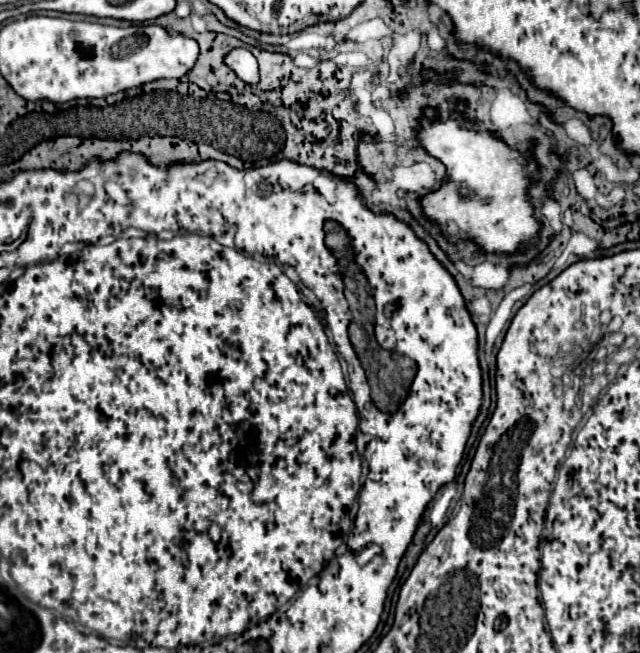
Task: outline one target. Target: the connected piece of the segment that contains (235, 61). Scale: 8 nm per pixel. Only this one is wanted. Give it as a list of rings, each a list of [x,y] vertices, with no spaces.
[[[233,49],[225,56],[224,62],[246,84],[258,84],[258,62],[248,49]]]

